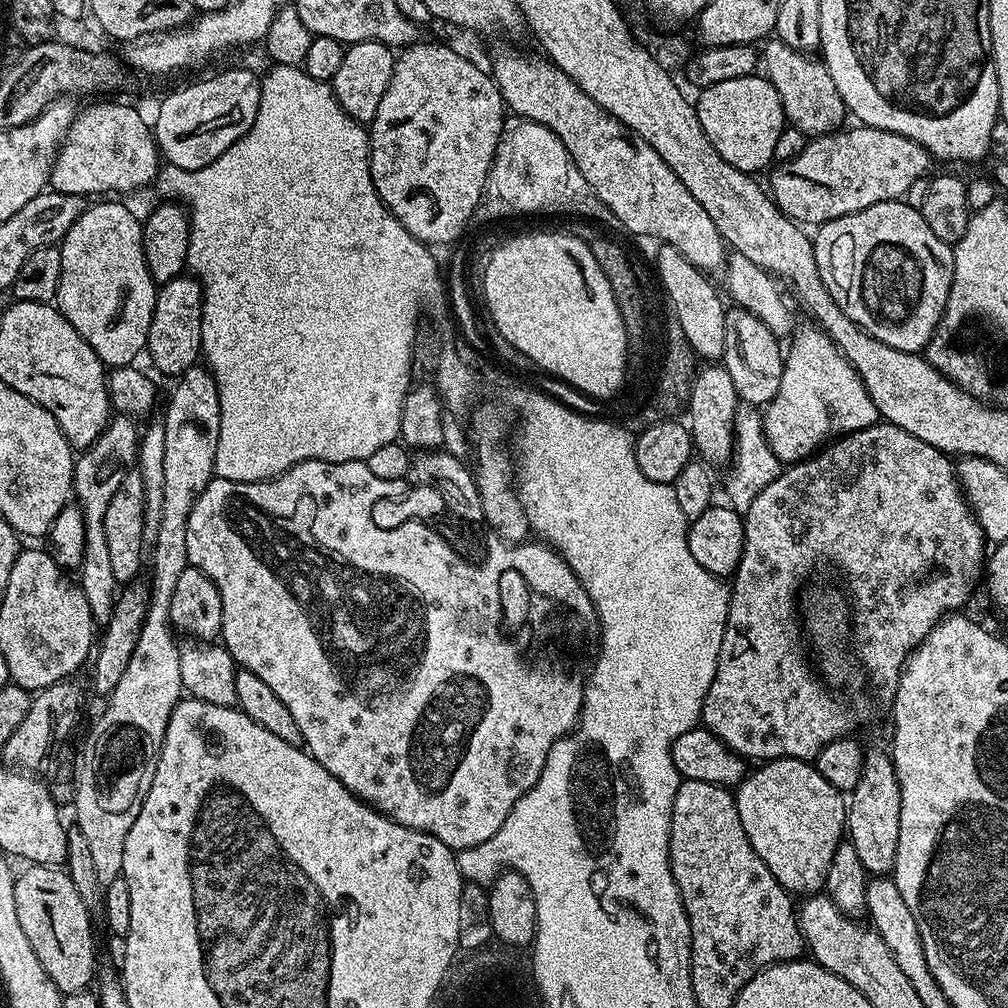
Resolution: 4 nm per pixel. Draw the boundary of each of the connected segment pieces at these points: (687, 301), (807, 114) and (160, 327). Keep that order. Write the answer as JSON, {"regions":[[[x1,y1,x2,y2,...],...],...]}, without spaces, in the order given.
{"regions":[[[664,246,661,249,656,256,656,276,664,287,663,295,670,302,674,302,679,325,682,326,687,342,701,361,719,361,726,346,725,297,720,297,715,286,708,281,711,279,701,269,692,265,676,248]],[[769,38,762,44,762,72,772,83,774,90,778,90,785,121,791,127,802,130,805,136,809,138,826,136,830,132,837,131,845,123,844,103,823,59,794,50,781,40]],[[182,274,170,282,159,285,156,290,156,305,150,318,150,334,146,356,164,376,179,378,186,370,197,367,201,359,202,302,204,289,200,281,191,275]]]}

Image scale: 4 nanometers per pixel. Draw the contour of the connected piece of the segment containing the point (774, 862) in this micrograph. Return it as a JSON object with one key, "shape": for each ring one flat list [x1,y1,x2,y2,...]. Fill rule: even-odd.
{"shape":[[784,756,753,768,735,785,734,795,742,830,746,830,750,846,754,846,754,854,766,862,766,870,774,874,785,892,800,898,819,893,834,850,846,836,845,797,818,774,815,763,806,760]]}

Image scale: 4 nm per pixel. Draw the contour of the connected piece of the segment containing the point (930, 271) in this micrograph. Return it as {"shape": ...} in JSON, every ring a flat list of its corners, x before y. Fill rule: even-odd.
{"shape":[[903,199,887,200,866,206,866,210,858,210,854,214,827,220,815,229,812,249,826,290,830,290,834,302,838,302,850,322,878,338,878,342,894,346,894,350,920,354,927,349,940,325,952,289,954,248,942,242,942,238,926,226,926,218,922,218,919,207,912,205,911,208,904,203,908,202]]}

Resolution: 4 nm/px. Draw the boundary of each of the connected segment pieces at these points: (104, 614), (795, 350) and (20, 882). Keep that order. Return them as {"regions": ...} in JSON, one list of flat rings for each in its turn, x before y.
{"regions":[[[113,415,100,437,75,457,72,469,74,500,84,515,84,553,78,565,78,583,82,594,86,594,86,602,90,602,93,621,100,626,108,623,118,595,110,549,106,547,104,519,118,486,122,486,122,478,126,478,126,474,137,467,137,451,142,432,139,427,136,429,135,423,137,421,129,415]],[[801,323,790,337,788,345,792,345,786,348,782,386,778,386,778,394,763,413,766,442,784,466,809,459,825,442,868,428,878,420,860,375,824,331,815,323,807,323]],[[37,864,25,867,25,872,15,877,14,906,18,910,18,922,30,938,42,970,54,982,54,986,67,994,88,988,98,972,96,964,96,940,92,937,90,909,82,902,82,894,74,890,74,882,67,871,56,866]]]}

